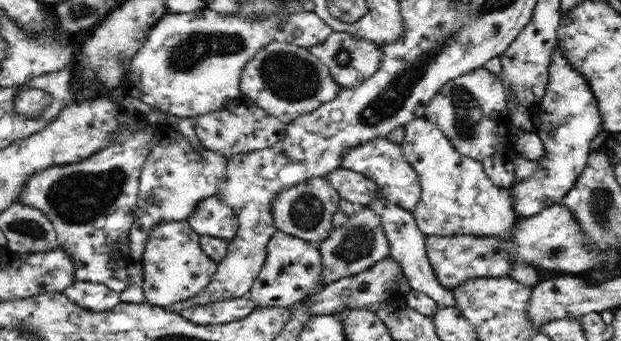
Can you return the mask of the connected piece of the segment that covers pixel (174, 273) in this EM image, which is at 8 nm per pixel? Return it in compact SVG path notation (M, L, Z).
M188 220L156 224L140 263L144 274L144 297L150 305L161 307L196 297L211 284L217 272L217 263L201 250L199 234L192 230Z

